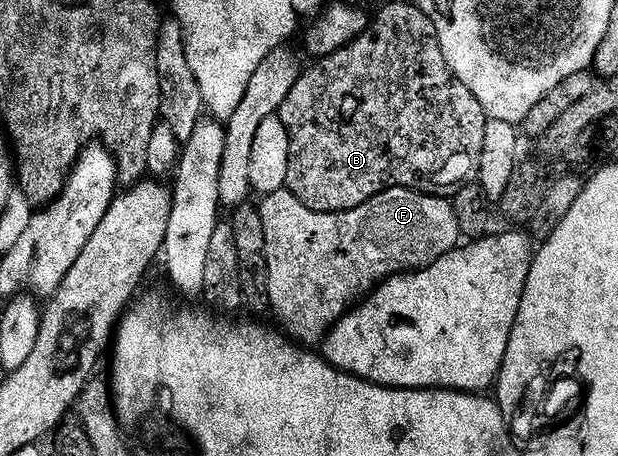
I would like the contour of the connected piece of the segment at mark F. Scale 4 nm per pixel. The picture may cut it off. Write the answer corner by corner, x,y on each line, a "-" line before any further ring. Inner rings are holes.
406,186
382,190
372,196
372,200
360,204
360,208
339,214
316,212
300,204
293,192
285,188
265,195
261,199
260,209
268,260
270,310
282,321
281,329
293,341
310,348
317,347
335,322
350,313
387,278
423,270
425,266
440,260
440,256
456,249
462,238
456,224
454,203
449,197
434,192
410,190

